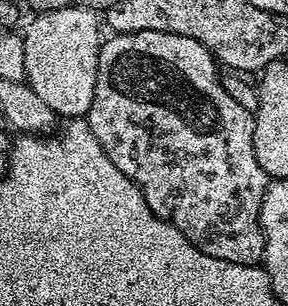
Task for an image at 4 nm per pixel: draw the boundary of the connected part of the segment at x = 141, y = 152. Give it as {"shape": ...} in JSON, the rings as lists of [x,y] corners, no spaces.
{"shape":[[[141,30],[131,34],[114,34],[101,43],[101,58],[96,72],[95,95],[92,98],[92,106],[88,115],[90,130],[96,136],[100,148],[142,190],[144,200],[148,200],[148,208],[158,218],[170,222],[194,247],[208,256],[216,256],[220,260],[228,260],[232,264],[244,264],[245,266],[257,266],[262,262],[264,252],[264,236],[260,228],[260,208],[266,195],[266,189],[270,187],[271,178],[260,168],[260,160],[256,160],[254,151],[254,115],[251,111],[240,108],[228,92],[224,92],[220,77],[220,66],[209,48],[200,44],[200,40],[192,40],[192,36],[180,36],[172,32],[156,32],[155,30]]]}

